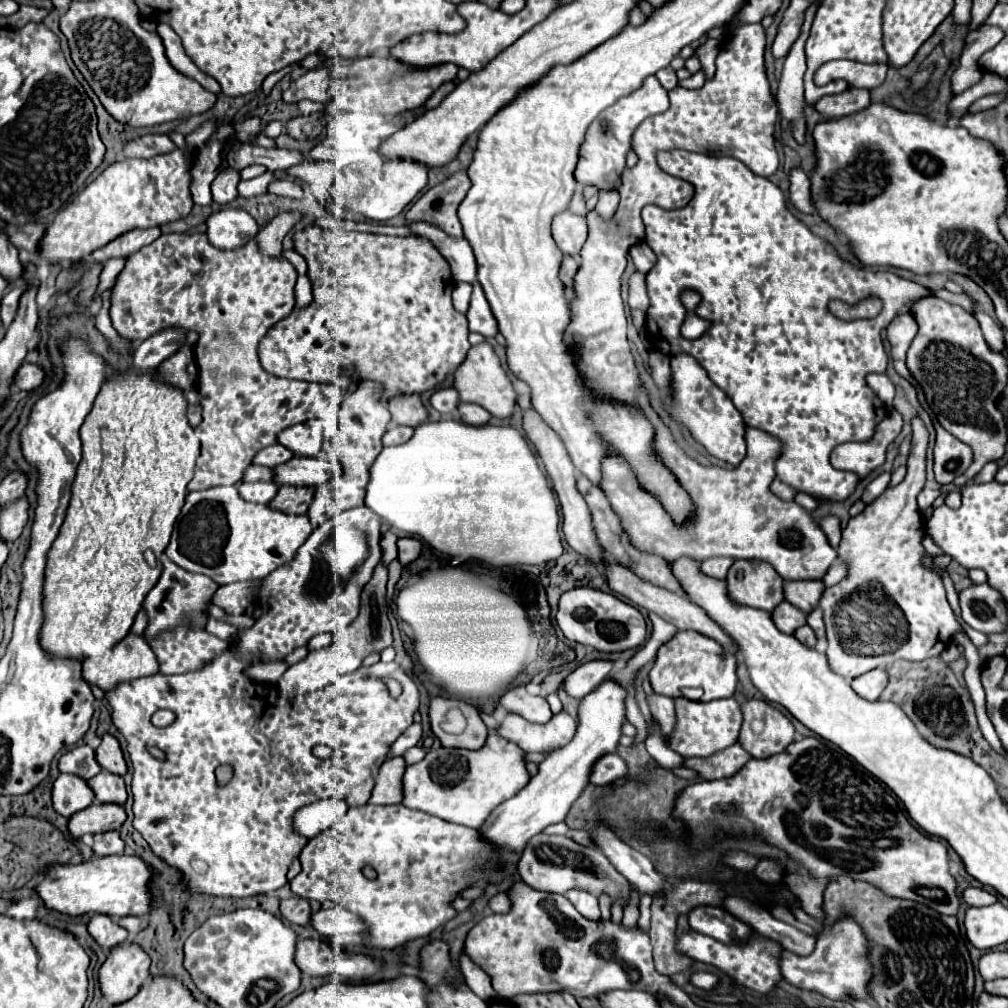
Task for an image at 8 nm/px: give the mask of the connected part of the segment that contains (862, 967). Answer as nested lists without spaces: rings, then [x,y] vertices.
[[[843,919],[835,927],[825,929],[819,935],[819,947],[809,957],[799,957],[791,951],[781,951],[781,975],[795,987],[817,991],[829,999],[847,999],[855,995],[867,999],[867,981],[871,977],[871,965],[867,961],[867,939],[861,927],[853,919]]]

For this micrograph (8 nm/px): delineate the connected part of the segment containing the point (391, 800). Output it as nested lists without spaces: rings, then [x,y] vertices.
[[[393,757],[391,761],[385,761],[385,765],[377,773],[377,781],[375,781],[369,803],[399,805],[403,799],[401,781],[403,781],[405,769],[406,762],[403,757]]]

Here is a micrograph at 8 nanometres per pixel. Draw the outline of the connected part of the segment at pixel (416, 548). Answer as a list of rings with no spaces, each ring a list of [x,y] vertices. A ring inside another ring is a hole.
[[[411,537],[399,539],[397,547],[399,547],[401,565],[409,565],[409,563],[413,563],[413,561],[417,561],[421,557],[421,543],[417,539],[411,539]]]

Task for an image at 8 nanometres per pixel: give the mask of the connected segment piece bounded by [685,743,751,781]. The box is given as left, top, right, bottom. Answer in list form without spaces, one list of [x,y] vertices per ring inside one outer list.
[[[735,743],[719,753],[713,753],[711,757],[703,757],[703,759],[691,757],[685,761],[685,767],[695,769],[705,781],[715,781],[735,775],[749,759],[751,753],[747,753],[739,743]]]

